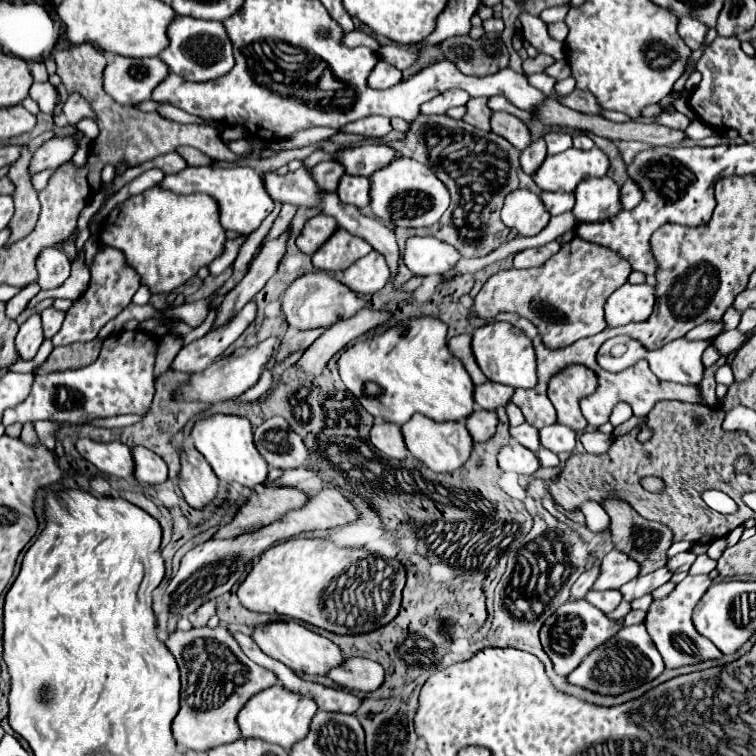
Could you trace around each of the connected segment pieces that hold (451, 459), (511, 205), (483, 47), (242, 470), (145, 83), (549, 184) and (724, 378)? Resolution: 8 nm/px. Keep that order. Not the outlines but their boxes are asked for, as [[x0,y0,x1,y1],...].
[[401,414,473,472],[501,190,549,236],[441,36,509,76],[191,414,269,490],[103,56,167,106],[531,148,609,192],[715,364,734,386]]

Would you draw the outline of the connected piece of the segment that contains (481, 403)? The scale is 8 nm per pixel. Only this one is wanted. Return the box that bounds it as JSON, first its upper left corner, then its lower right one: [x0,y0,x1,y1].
[473,380,513,410]

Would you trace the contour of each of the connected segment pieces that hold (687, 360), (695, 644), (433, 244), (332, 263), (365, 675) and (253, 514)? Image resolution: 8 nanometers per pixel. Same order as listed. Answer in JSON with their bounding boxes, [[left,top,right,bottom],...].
[[645,338,707,384],[645,576,723,668],[403,236,459,276],[313,228,371,272],[327,658,383,692],[215,486,307,538]]

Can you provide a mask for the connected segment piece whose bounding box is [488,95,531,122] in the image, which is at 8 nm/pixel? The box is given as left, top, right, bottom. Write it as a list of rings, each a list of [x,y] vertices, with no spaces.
[[[498,95],[493,96],[489,99],[488,106],[492,111],[505,111],[517,116],[517,118],[521,118],[521,120],[529,120],[531,118],[531,114],[527,114],[527,112],[523,112],[523,110],[513,106],[504,96]]]

